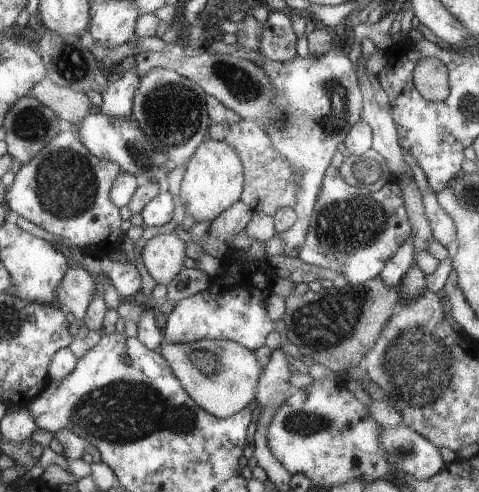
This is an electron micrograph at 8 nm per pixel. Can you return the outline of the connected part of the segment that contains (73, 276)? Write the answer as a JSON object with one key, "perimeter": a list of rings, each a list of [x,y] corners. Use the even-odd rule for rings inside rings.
{"perimeter":[[[70,268],[64,284],[58,288],[61,305],[78,319],[86,319],[92,300],[98,292],[98,279],[84,268]]]}

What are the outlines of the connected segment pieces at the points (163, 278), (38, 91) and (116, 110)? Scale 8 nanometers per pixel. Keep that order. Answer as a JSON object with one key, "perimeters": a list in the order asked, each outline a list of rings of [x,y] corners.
{"perimeters":[[[[160,234],[148,240],[142,260],[154,281],[167,286],[184,268],[186,253],[186,244],[176,234]]],[[[46,76],[32,90],[31,96],[36,96],[40,102],[44,102],[46,106],[52,108],[69,127],[81,128],[84,120],[92,114],[92,108],[94,108],[94,102],[88,94],[76,92],[74,88],[64,88],[64,86],[56,84],[50,76]]],[[[132,68],[118,76],[110,77],[108,88],[104,90],[102,112],[108,116],[128,118],[134,108],[135,91],[139,88],[140,72]]]]}

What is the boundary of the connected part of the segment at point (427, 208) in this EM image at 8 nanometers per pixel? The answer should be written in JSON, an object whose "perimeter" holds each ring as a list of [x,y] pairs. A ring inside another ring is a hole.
{"perimeter":[[[428,190],[422,193],[424,216],[428,220],[428,226],[434,229],[433,237],[446,247],[457,238],[454,220],[452,216],[440,206],[438,193]]]}

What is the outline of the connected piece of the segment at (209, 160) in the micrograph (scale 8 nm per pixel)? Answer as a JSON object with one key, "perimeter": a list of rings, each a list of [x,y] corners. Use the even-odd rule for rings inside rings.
{"perimeter":[[[209,137],[201,144],[195,155],[189,160],[188,168],[182,180],[180,198],[186,212],[194,216],[196,223],[203,220],[215,220],[222,212],[241,200],[244,177],[244,164],[240,154],[226,142],[211,140]]]}

